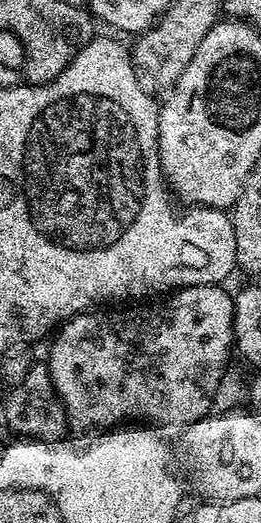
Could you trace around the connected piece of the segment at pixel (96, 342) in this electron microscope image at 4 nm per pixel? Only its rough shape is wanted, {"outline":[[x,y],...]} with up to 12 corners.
{"outline":[[228,288],[94,307],[56,330],[70,430],[208,417]]}

